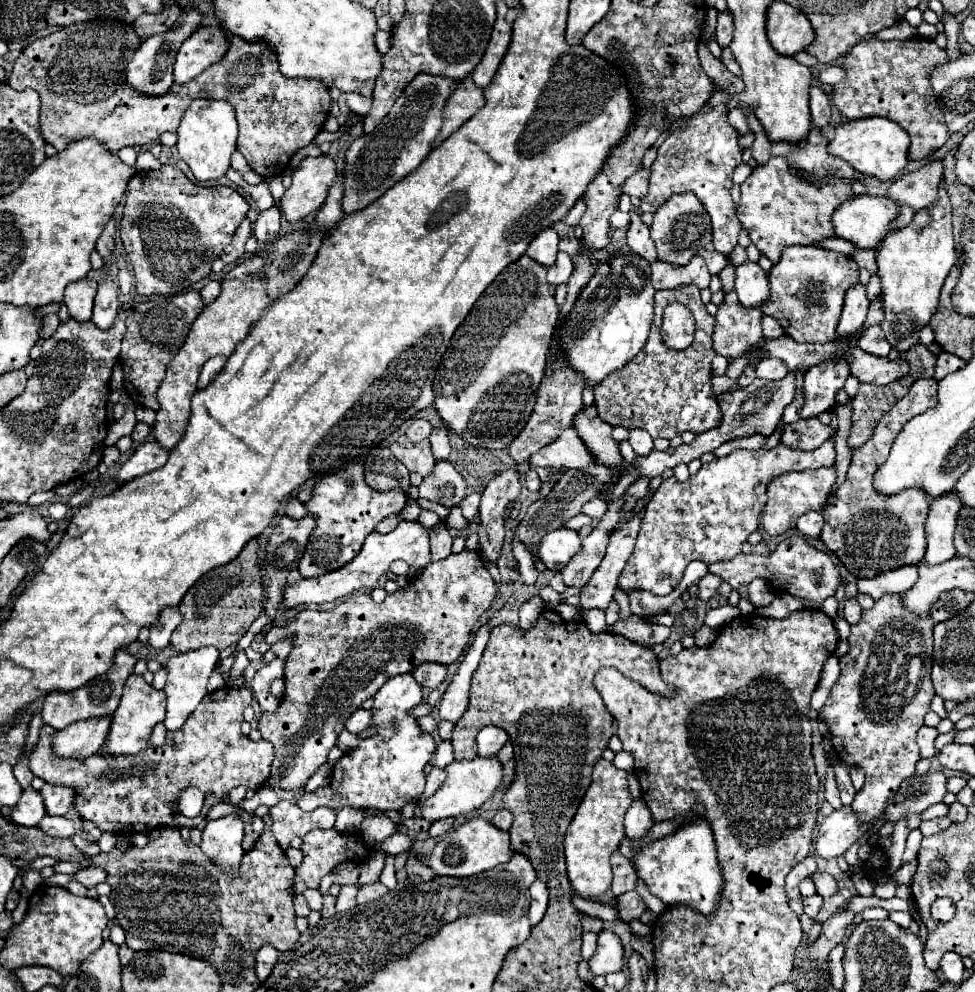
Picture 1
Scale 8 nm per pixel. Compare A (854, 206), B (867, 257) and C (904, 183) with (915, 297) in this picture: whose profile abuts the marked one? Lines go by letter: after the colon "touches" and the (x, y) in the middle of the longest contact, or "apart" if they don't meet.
A: touches (883, 239)
B: touches (876, 262)
C: touches (932, 201)

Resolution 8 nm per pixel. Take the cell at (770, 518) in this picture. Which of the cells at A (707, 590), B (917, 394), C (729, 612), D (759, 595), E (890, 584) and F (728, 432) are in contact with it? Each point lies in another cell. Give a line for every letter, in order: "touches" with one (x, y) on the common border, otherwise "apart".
A: apart
B: touches (827, 500)
C: apart
D: apart
E: apart
F: apart

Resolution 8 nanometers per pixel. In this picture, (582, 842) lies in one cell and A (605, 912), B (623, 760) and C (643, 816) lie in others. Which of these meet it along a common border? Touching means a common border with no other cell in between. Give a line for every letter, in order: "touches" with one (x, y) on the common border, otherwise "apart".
A: touches (586, 898)
B: touches (619, 768)
C: touches (623, 819)

